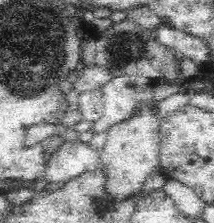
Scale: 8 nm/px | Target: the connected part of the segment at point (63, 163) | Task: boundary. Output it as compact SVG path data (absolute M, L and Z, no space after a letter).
M66 140L51 155L44 174L44 179L48 182L67 183L84 173L100 169L100 152L91 148L88 143L70 143Z

